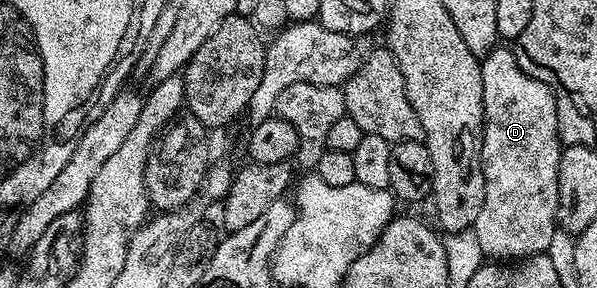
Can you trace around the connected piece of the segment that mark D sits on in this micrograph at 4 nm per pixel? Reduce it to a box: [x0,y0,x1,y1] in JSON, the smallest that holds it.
[474,48,562,260]

